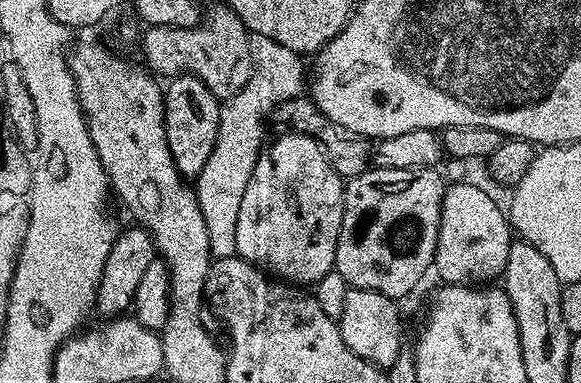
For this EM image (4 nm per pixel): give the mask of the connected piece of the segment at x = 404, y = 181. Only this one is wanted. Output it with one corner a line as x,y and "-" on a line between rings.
432,166
414,170
369,167
367,172
344,185
342,230
338,234
334,271
346,278
349,288
374,290
393,298
408,296
420,284
420,279
433,267
439,236
440,215
446,181

